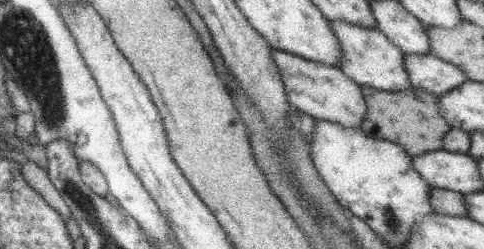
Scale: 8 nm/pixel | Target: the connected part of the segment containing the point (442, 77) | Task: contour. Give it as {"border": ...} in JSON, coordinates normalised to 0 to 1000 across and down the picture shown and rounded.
{"border":[[[886,209],[860,221],[835,217],[833,273],[843,297],[843,329],[851,353],[880,361],[903,386],[967,325],[944,269]]]}

